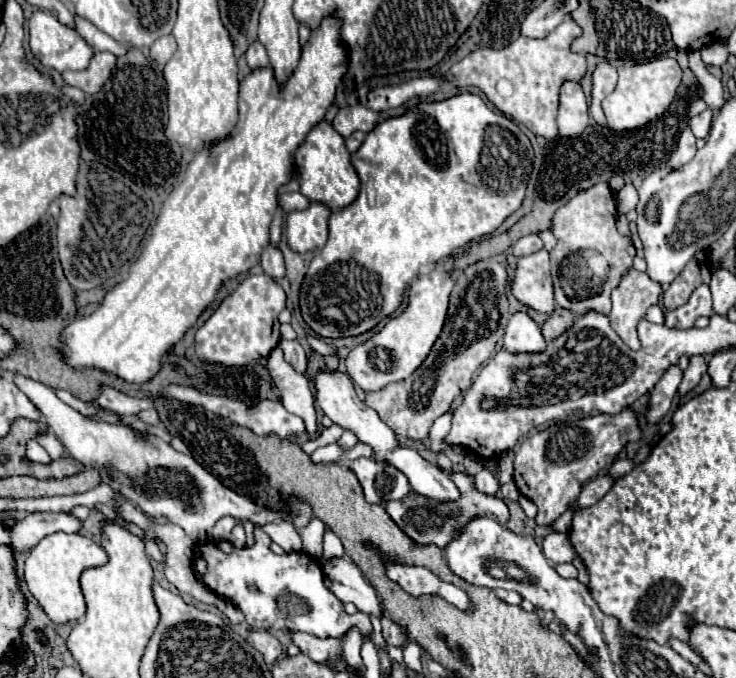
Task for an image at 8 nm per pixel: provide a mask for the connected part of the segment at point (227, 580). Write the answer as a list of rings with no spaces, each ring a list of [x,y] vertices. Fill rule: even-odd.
[[[253,530],[255,544],[237,548],[229,540],[217,540],[217,542],[205,542],[195,548],[195,560],[193,568],[201,582],[213,590],[217,596],[233,602],[243,614],[245,622],[253,628],[263,628],[263,630],[295,630],[295,632],[307,632],[315,636],[343,636],[351,626],[359,626],[361,632],[371,630],[371,622],[367,614],[353,614],[347,616],[343,610],[343,604],[325,588],[323,584],[323,572],[317,560],[313,560],[305,552],[291,552],[291,554],[275,554],[271,550],[271,538],[261,530]]]

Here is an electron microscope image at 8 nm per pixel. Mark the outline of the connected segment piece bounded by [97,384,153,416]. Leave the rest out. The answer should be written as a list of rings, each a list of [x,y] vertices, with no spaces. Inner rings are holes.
[[[101,384],[101,394],[99,394],[97,402],[103,408],[113,410],[113,412],[123,414],[123,416],[137,414],[139,410],[145,410],[145,408],[153,408],[153,400],[147,400],[147,398],[129,398],[121,390],[111,388],[107,384]]]

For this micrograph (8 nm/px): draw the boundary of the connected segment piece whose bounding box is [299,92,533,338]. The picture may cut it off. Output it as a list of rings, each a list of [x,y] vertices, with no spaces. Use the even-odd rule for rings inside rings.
[[[461,92],[461,94],[455,94],[451,98],[445,98],[445,100],[439,100],[439,102],[417,102],[415,106],[409,106],[401,116],[393,116],[393,118],[387,118],[383,122],[379,122],[371,132],[365,134],[365,140],[363,144],[357,148],[357,152],[351,154],[351,162],[361,178],[361,190],[359,190],[359,196],[345,208],[337,210],[337,212],[331,212],[331,218],[329,218],[329,240],[327,244],[315,252],[313,260],[311,260],[311,266],[305,274],[305,280],[303,280],[303,286],[301,286],[301,298],[299,298],[299,304],[301,304],[301,314],[303,314],[303,320],[313,328],[313,332],[317,332],[319,336],[325,336],[325,338],[341,338],[341,336],[359,336],[367,330],[371,330],[373,326],[377,326],[385,316],[393,314],[399,304],[401,304],[401,296],[403,296],[403,290],[405,286],[417,276],[417,270],[419,266],[425,266],[425,264],[433,264],[441,258],[447,258],[453,250],[469,244],[471,240],[477,240],[485,234],[491,234],[495,232],[501,222],[513,214],[521,202],[523,202],[523,196],[525,196],[525,188],[527,188],[527,180],[529,180],[529,174],[531,174],[531,164],[533,164],[533,146],[529,142],[529,138],[521,132],[521,128],[505,118],[505,116],[497,116],[485,102],[479,94],[473,94],[473,92]],[[483,168],[491,168],[491,184],[485,184],[483,182]]]

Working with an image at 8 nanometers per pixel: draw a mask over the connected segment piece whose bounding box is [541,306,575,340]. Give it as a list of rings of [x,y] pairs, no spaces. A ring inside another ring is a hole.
[[[555,308],[555,312],[551,312],[551,316],[545,320],[545,324],[541,326],[543,330],[543,338],[545,340],[553,340],[559,334],[563,334],[567,328],[571,328],[571,324],[575,322],[575,314],[567,312],[565,308]]]

